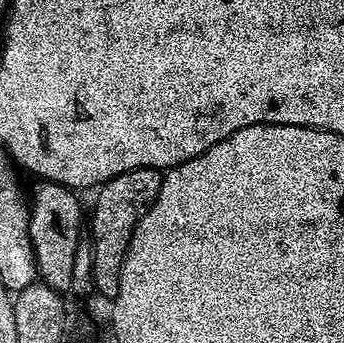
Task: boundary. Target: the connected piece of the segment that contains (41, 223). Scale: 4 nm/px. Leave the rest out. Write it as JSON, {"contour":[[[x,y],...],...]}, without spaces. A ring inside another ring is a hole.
{"contour":[[[43,181],[29,197],[30,215],[28,233],[35,252],[38,280],[44,285],[67,291],[75,285],[75,264],[79,239],[85,233],[85,209],[79,202],[80,194],[52,181]]]}

